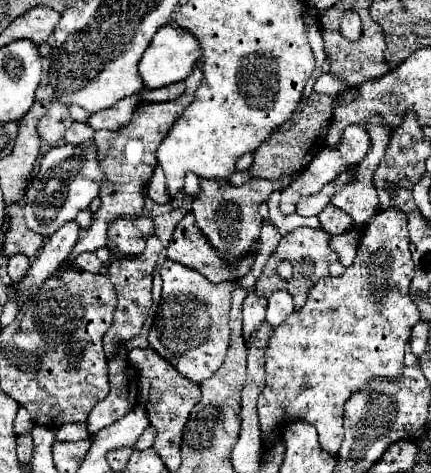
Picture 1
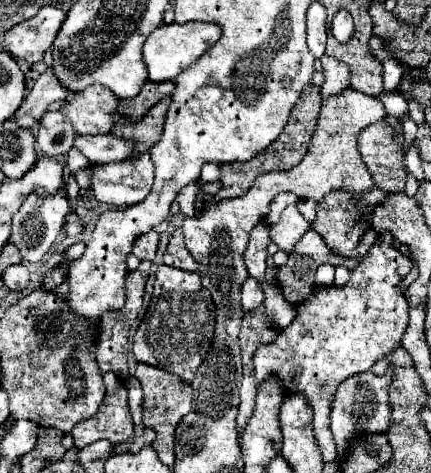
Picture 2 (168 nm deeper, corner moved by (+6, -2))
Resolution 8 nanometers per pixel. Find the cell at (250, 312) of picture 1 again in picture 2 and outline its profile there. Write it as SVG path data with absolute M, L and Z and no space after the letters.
M248 277L246 283L242 285L242 305L244 305L244 311L252 311L254 307L260 307L262 303L264 303L262 285L258 285L254 277Z

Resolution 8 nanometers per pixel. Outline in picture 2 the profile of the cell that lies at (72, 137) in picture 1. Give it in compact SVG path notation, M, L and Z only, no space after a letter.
M78 135L74 147L80 149L90 163L114 163L128 159L134 151L134 141L108 135Z

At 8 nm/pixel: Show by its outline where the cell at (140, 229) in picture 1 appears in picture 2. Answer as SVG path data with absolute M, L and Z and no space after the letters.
M150 231L150 233L146 233L146 235L142 235L142 237L136 239L132 253L134 253L138 259L154 261L154 257L156 257L156 249L158 249L158 243L160 243L160 235L158 235L156 231Z

